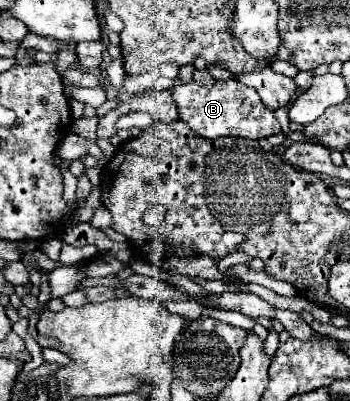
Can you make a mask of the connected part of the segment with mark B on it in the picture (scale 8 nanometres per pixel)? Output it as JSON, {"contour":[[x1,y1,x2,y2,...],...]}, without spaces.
{"contour":[[236,80,218,82,214,86,200,86,196,82,190,82,168,88,166,92,174,98,180,120,186,122,186,126,190,126,190,130,194,130,202,138,216,140,222,136,236,136,236,138,260,140,282,132,278,120,274,118,274,112,260,102,254,88,242,86]]}

